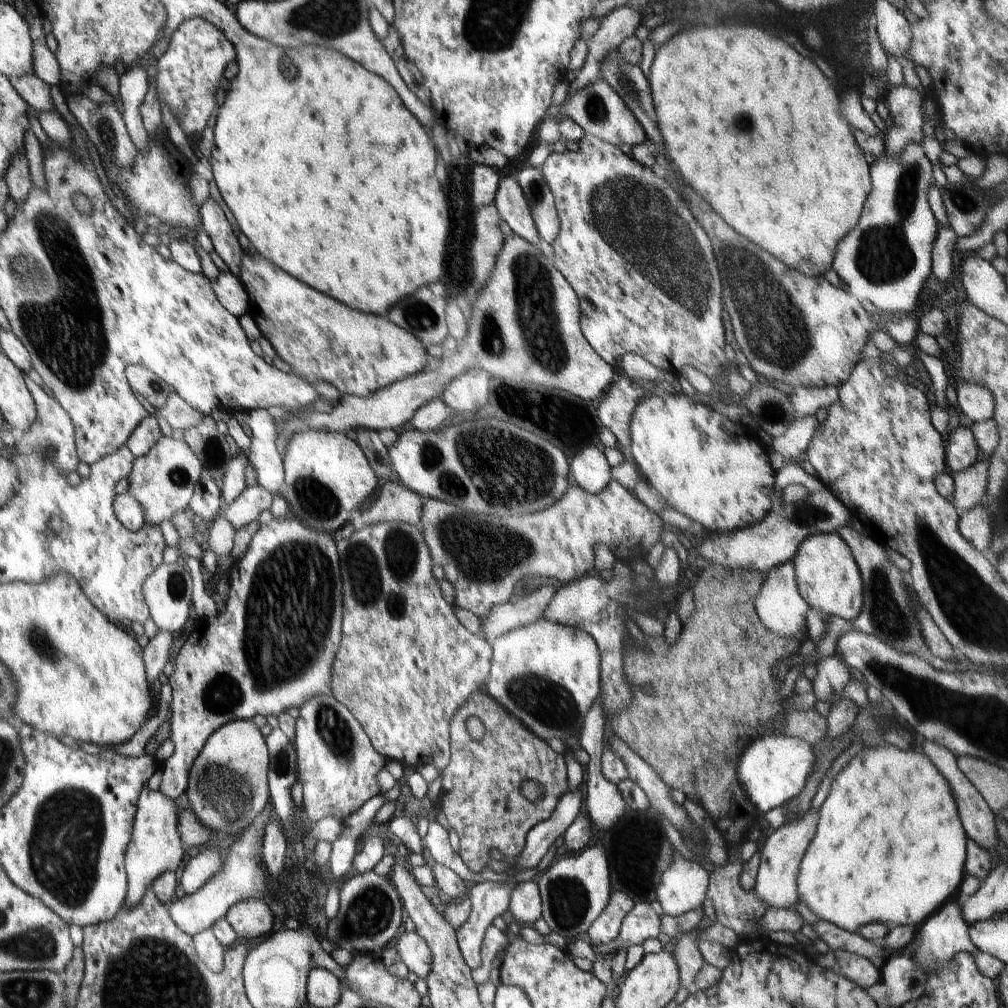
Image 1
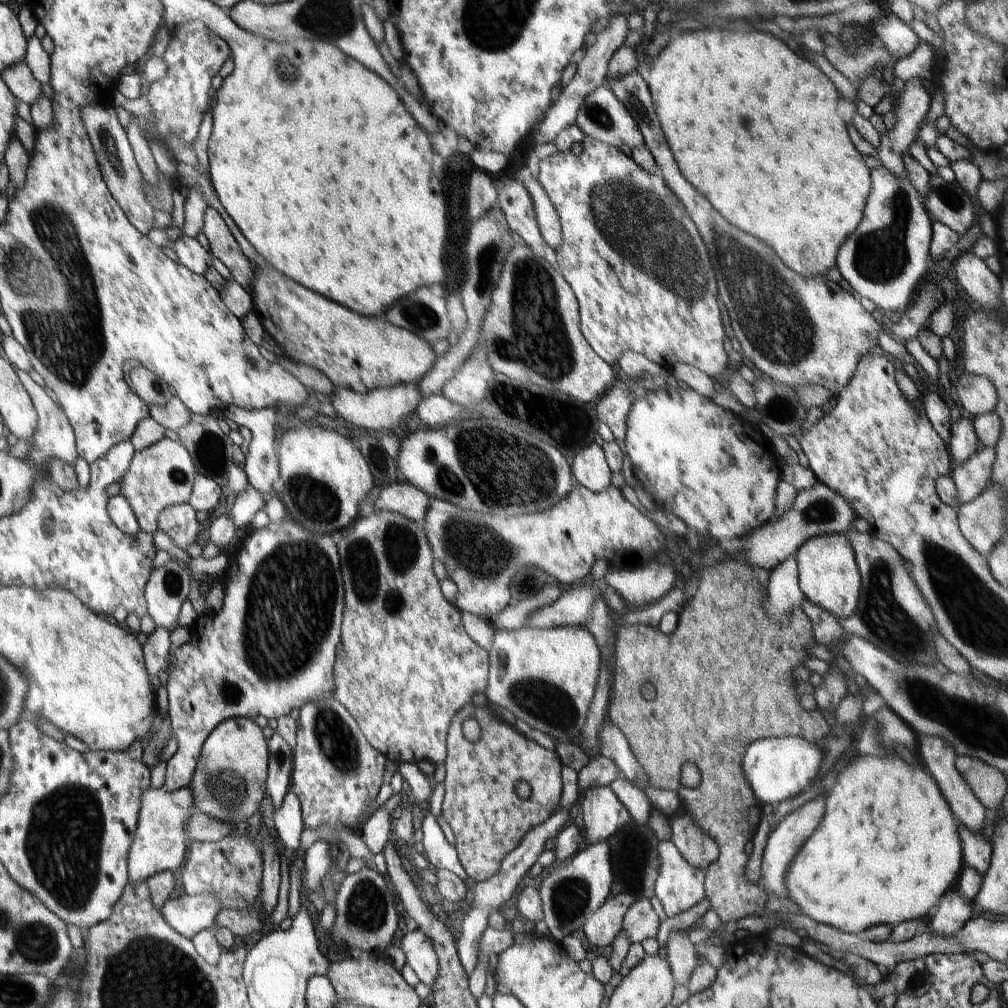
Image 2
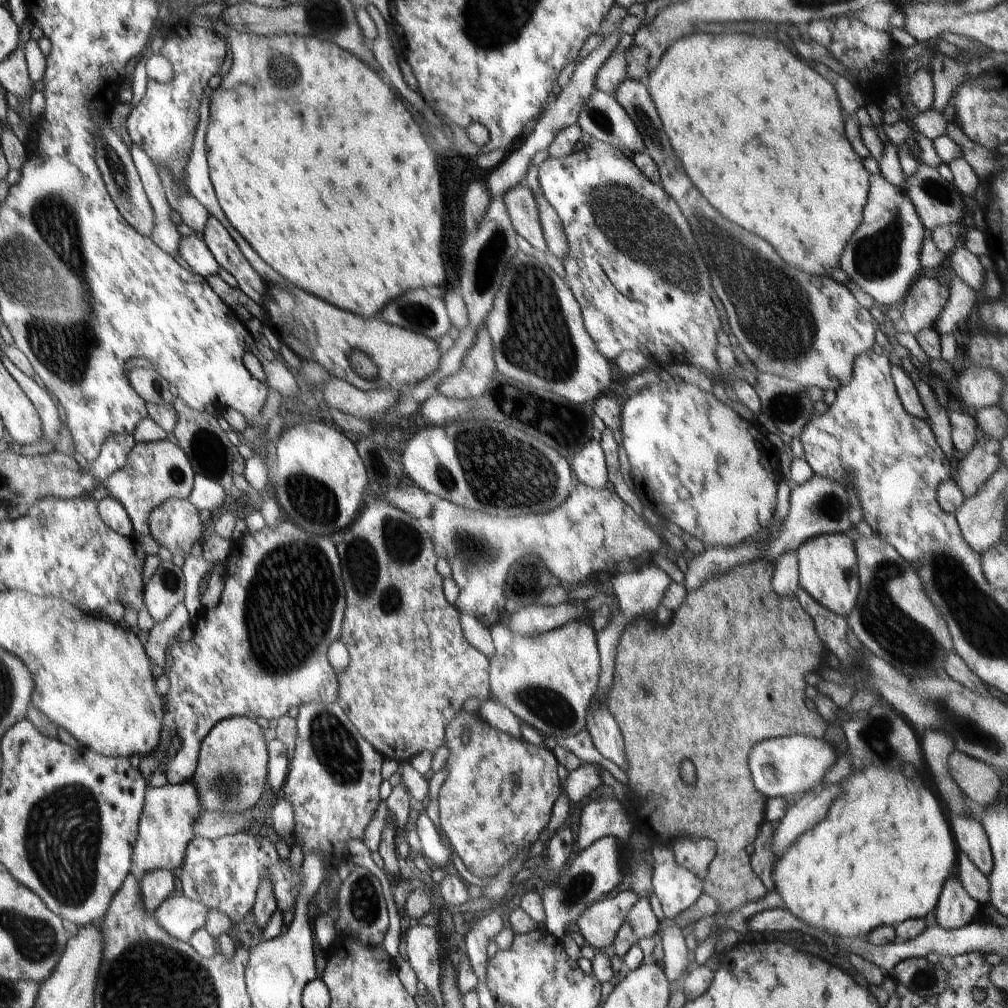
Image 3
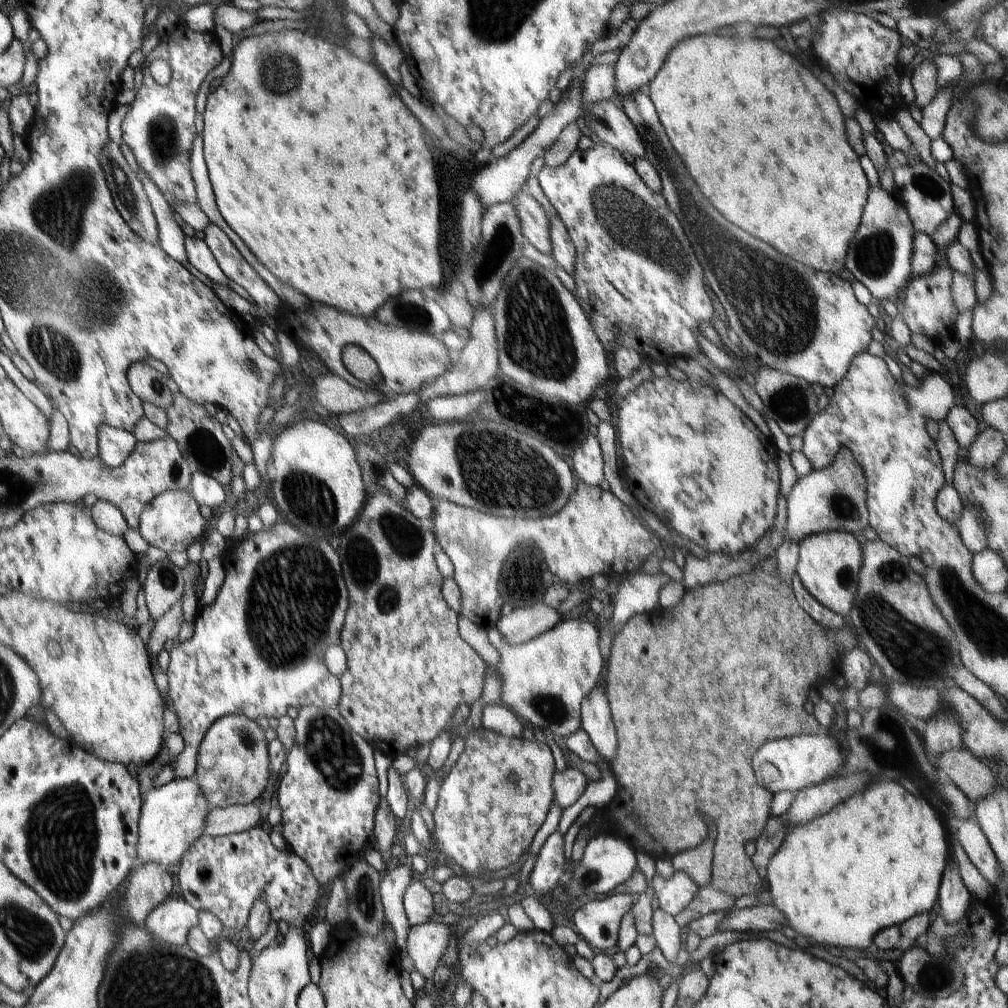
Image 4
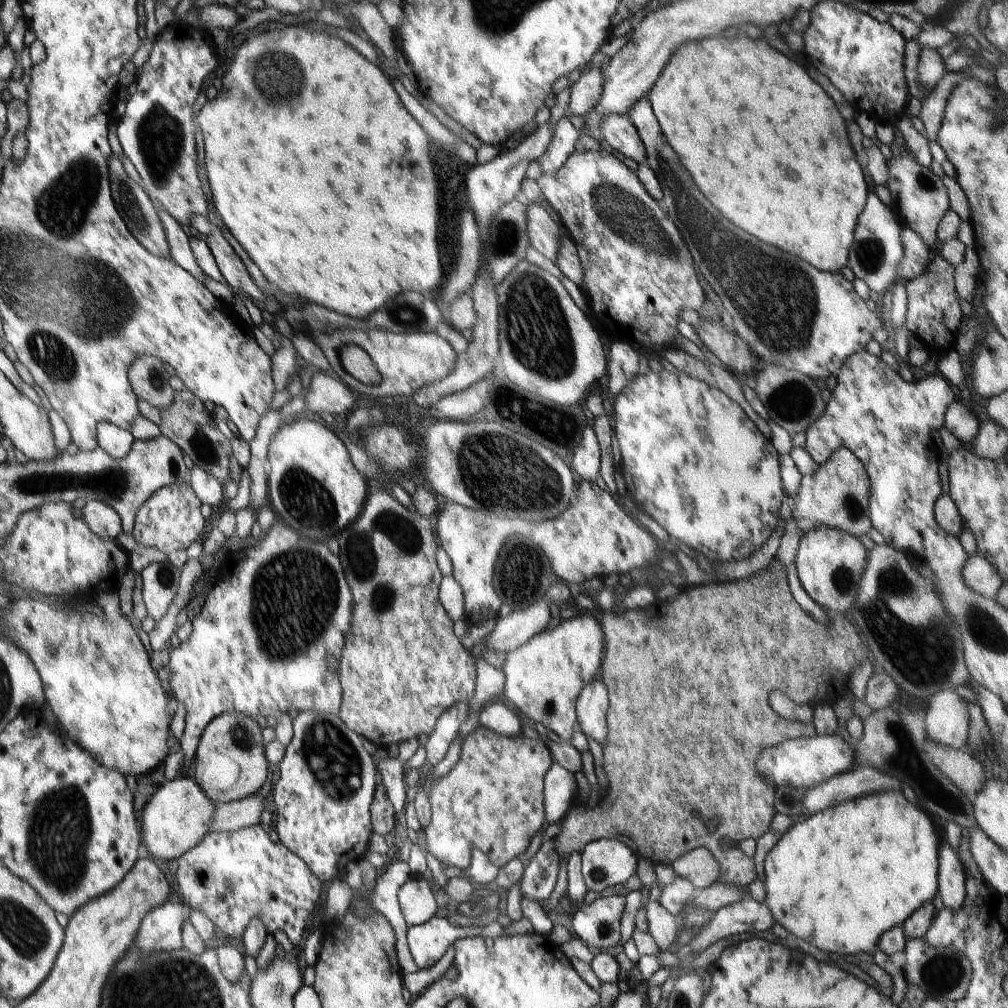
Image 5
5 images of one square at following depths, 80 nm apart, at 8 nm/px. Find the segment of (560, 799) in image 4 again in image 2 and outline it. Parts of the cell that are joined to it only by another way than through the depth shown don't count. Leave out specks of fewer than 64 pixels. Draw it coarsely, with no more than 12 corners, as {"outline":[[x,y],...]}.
{"outline":[[598,755],[577,772],[577,788],[605,787],[622,778]]}

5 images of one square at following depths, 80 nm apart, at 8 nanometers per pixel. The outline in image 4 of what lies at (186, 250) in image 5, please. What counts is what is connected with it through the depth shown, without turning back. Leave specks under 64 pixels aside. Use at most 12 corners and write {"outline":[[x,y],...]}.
{"outline":[[139,166],[158,225],[159,246],[170,258],[188,264],[185,234],[174,209]]}

